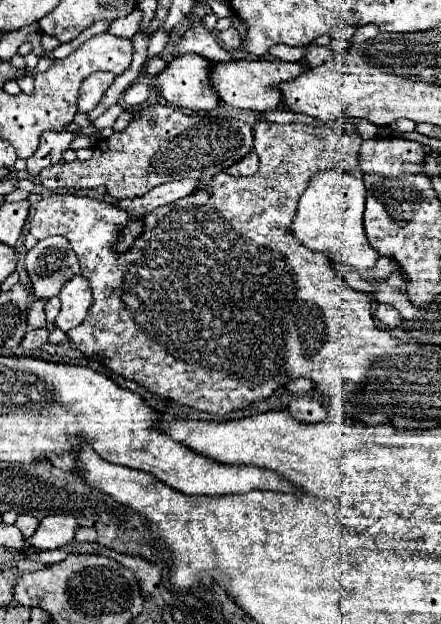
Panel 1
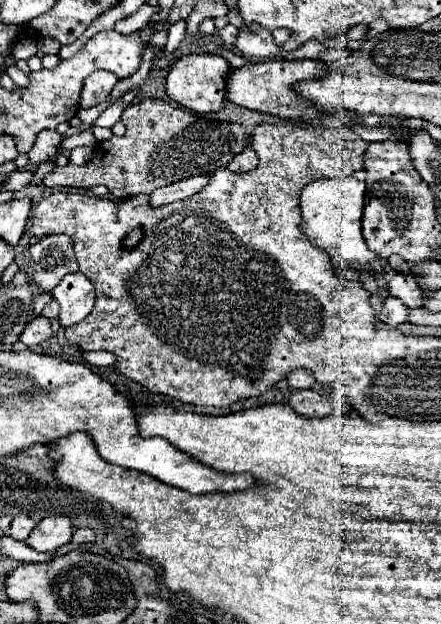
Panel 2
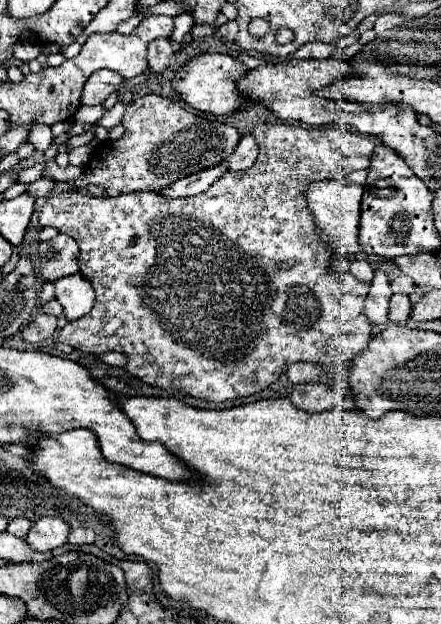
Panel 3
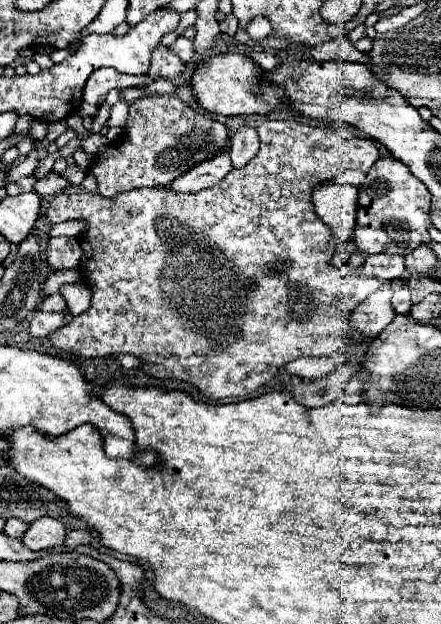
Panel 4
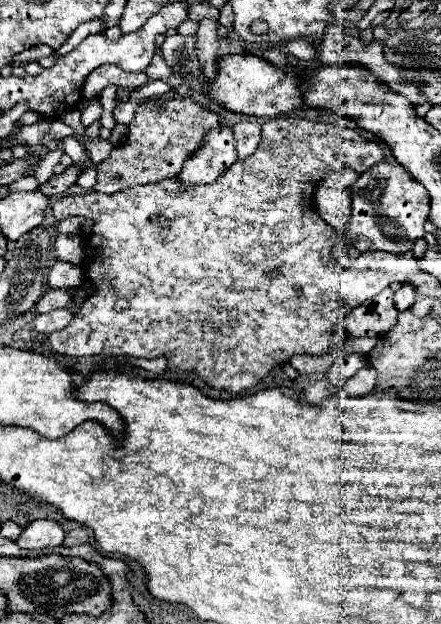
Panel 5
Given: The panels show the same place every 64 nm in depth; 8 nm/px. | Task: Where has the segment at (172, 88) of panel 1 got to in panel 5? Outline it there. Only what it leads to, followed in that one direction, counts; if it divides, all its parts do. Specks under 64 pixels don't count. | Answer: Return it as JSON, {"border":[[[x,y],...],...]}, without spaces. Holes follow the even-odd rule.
{"border":[[[252,54],[222,56],[218,64],[218,74],[212,82],[204,82],[204,90],[214,102],[230,112],[246,116],[252,114],[266,120],[304,108],[304,104],[300,104],[300,98],[296,96],[296,80],[292,80],[292,76],[288,76],[282,68],[276,68],[270,62],[264,62],[262,58]]]}

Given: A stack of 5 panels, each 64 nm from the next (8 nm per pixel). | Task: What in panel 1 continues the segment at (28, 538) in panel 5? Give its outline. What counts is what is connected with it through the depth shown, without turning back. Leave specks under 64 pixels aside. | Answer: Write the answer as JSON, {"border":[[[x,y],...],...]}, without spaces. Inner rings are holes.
{"border":[[[58,514],[58,516],[48,516],[40,522],[38,530],[30,538],[30,544],[38,550],[56,550],[74,540],[78,524],[74,516],[68,514]]]}

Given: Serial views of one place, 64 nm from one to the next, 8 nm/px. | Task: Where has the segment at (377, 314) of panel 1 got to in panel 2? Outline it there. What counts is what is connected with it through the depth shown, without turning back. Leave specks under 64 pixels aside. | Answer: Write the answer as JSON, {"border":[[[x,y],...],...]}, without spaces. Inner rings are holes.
{"border":[[[388,297],[383,304],[382,312],[378,316],[384,324],[390,324],[390,326],[398,326],[402,322],[406,322],[408,318],[408,306],[404,306],[404,303],[396,297]]]}

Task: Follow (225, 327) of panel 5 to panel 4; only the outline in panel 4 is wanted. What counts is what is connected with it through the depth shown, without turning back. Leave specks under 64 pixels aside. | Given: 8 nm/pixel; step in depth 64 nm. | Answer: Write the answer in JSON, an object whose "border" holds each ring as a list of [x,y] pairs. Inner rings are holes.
{"border":[[[266,120],[258,126],[258,134],[260,134],[260,152],[244,168],[230,170],[228,176],[224,176],[224,180],[220,180],[216,186],[212,186],[204,192],[198,192],[198,194],[176,194],[176,192],[168,192],[168,188],[140,188],[140,190],[124,192],[124,194],[118,194],[112,198],[104,198],[96,192],[80,192],[80,194],[58,194],[50,200],[50,204],[46,208],[46,218],[50,224],[68,222],[68,220],[84,220],[88,224],[88,230],[80,238],[80,246],[82,246],[82,254],[84,254],[80,260],[80,270],[82,270],[82,276],[92,290],[92,306],[84,314],[72,318],[66,326],[58,328],[50,336],[50,342],[54,348],[60,348],[60,350],[70,352],[70,354],[80,354],[86,358],[130,352],[136,358],[140,358],[140,370],[146,376],[160,378],[160,380],[182,380],[182,382],[188,382],[194,388],[198,388],[198,392],[204,394],[206,398],[220,400],[226,396],[246,396],[246,394],[258,390],[268,380],[272,380],[282,366],[296,360],[298,356],[320,358],[320,356],[332,356],[336,352],[346,354],[352,348],[352,344],[366,342],[366,340],[360,340],[358,332],[350,332],[348,318],[350,318],[352,310],[370,292],[374,292],[382,286],[380,280],[390,283],[406,275],[404,257],[388,254],[370,255],[362,270],[362,273],[368,272],[368,276],[352,272],[350,276],[342,278],[342,272],[330,264],[330,258],[334,256],[336,242],[332,240],[332,234],[320,222],[320,218],[316,218],[316,212],[314,212],[312,202],[310,202],[310,194],[318,182],[334,180],[336,176],[340,176],[348,168],[358,168],[358,170],[368,172],[370,166],[380,156],[376,142],[368,136],[356,136],[354,132],[350,132],[346,128],[336,130],[336,128],[308,126],[308,124],[302,124],[298,120]]]}

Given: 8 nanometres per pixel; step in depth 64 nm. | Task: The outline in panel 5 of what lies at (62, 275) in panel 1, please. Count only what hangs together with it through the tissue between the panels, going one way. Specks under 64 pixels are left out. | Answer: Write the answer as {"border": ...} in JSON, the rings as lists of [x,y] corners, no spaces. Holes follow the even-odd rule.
{"border":[[[58,236],[54,242],[54,252],[56,252],[56,260],[62,262],[70,262],[70,264],[80,264],[84,258],[82,252],[82,238],[80,236]]]}

